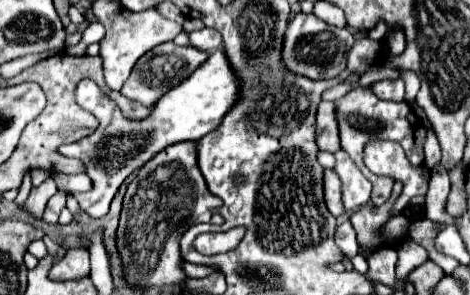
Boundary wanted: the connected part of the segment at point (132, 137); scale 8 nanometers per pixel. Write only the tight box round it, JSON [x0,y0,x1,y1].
[59,48,241,218]

